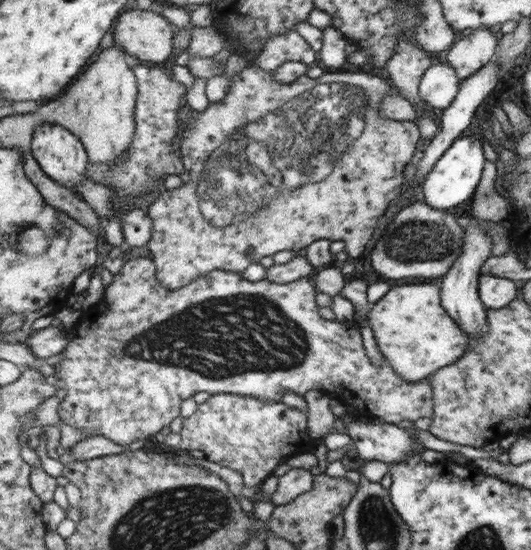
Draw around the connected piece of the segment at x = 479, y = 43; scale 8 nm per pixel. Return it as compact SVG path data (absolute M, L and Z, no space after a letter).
M487 27L472 29L470 34L462 36L447 49L447 65L454 68L461 82L489 62L495 52L495 42L495 36Z

